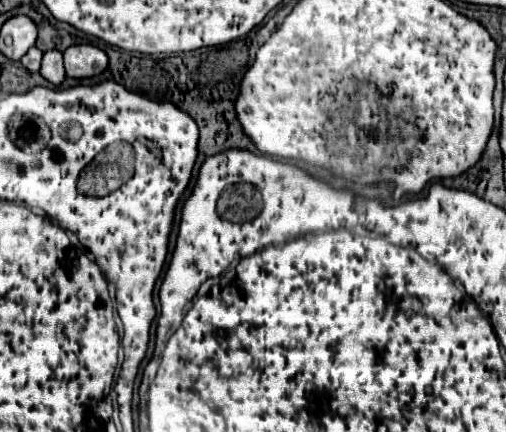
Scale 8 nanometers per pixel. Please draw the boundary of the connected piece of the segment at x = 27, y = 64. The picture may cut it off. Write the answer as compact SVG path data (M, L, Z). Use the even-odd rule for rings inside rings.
M30 48L28 54L20 60L22 66L26 70L32 70L32 72L38 72L40 70L40 64L42 64L42 52L38 48Z

